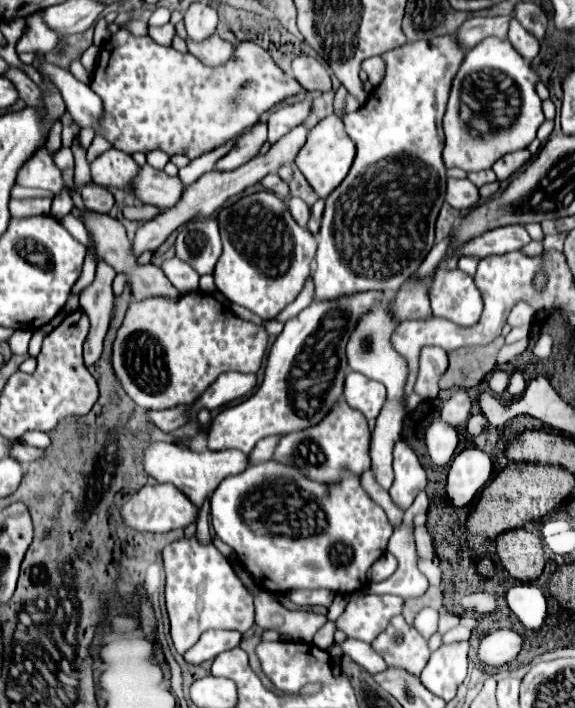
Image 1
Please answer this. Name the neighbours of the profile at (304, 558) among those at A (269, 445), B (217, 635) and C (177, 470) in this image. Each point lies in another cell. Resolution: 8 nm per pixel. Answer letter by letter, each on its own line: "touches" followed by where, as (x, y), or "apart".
A: touches (260, 461)
B: apart
C: touches (228, 476)

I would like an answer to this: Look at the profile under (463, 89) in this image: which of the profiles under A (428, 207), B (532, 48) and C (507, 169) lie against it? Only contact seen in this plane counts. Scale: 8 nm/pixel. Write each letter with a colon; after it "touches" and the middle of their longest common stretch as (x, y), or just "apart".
A: touches (445, 111)
B: touches (518, 51)
C: touches (506, 154)

